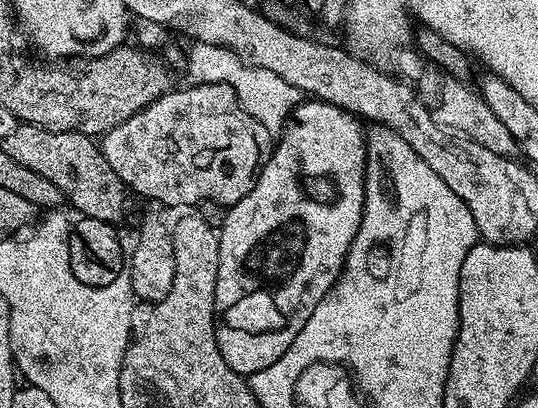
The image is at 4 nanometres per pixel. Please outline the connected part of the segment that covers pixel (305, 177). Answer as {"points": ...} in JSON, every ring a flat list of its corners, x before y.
{"points":[[308,98,297,104,284,123,284,131,279,133,271,156,263,161,250,194,246,194,242,202,227,209,228,217,224,224,236,233,226,240,222,248,227,259,218,270,216,283,216,341,222,358,226,358,226,366,230,366,230,370,240,376,251,377,256,371,278,362,278,358,286,354,286,350,299,334,302,323,300,304,292,296,303,294,304,272,300,268,293,272,252,272,256,268,256,260,264,256,264,247,268,243,280,244,276,248,277,254,286,255,288,248,284,243,287,240,292,244,299,242,300,219,308,216,309,274,316,280,324,276,325,285,331,286,344,271,344,259,348,257,350,246,358,234,364,209,366,132,363,127,360,129,359,123,361,121,353,113,324,100]]}

